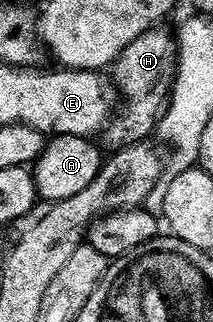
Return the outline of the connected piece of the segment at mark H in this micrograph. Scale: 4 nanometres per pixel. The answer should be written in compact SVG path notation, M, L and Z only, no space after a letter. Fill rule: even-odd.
M155 26L140 34L139 38L134 38L110 66L111 81L116 88L124 90L128 108L121 116L111 117L103 129L102 138L105 138L109 149L117 150L141 143L157 125L177 68L177 39L171 31L169 33L162 27Z

